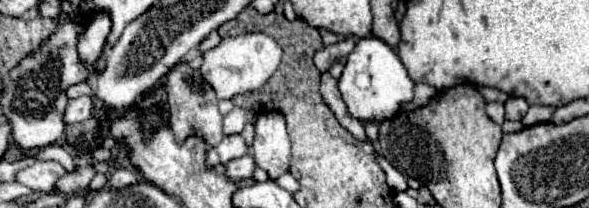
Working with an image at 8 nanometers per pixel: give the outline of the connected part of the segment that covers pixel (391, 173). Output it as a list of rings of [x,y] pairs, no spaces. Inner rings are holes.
[[[382,154],[378,156],[378,160],[382,162],[382,168],[386,170],[386,182],[388,182],[388,186],[390,186],[390,188],[394,188],[396,192],[406,192],[406,190],[408,190],[406,178],[404,178],[396,168],[392,168],[392,166],[382,158]]]

